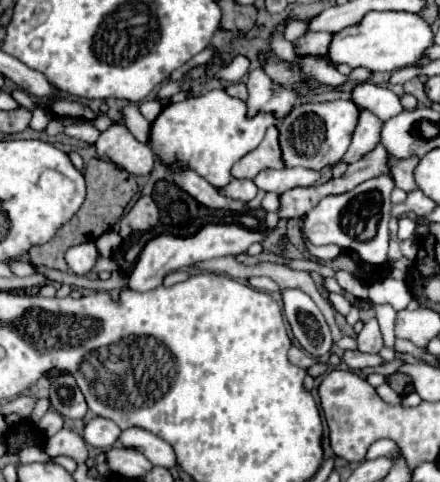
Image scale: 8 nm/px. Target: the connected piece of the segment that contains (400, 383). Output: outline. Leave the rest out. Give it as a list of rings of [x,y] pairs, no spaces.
[[[396,372],[396,374],[392,374],[392,376],[390,376],[390,386],[392,386],[400,396],[406,396],[406,394],[414,392],[412,378],[410,378],[410,376],[406,376],[406,374],[400,374],[400,372]]]

